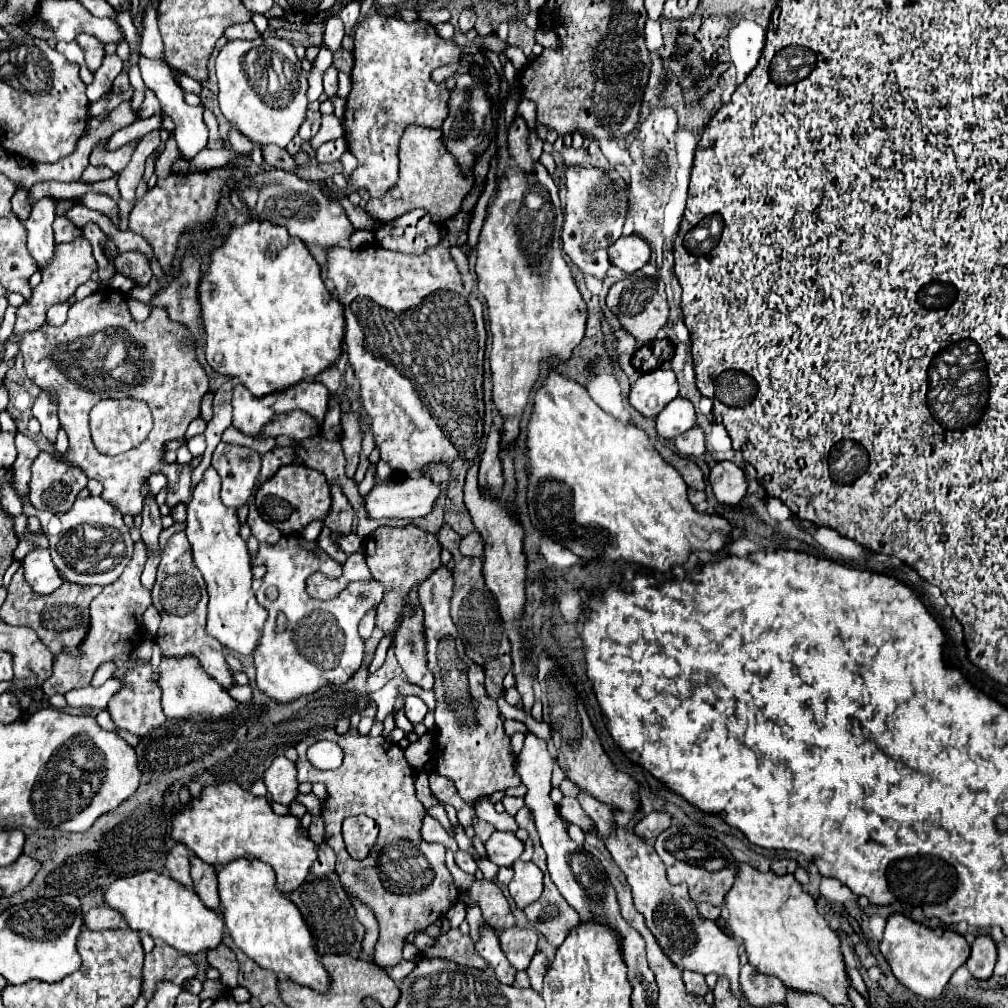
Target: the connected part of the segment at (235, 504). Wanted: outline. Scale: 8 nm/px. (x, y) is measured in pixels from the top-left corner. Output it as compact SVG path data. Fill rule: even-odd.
M219 443L211 465L223 479L221 501L229 509L243 507L251 495L253 487L259 479L261 457L257 451L233 443Z

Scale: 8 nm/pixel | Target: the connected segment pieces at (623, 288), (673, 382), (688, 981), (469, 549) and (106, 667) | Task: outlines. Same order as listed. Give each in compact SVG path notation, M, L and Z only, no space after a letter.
M643 273L627 275L625 279L617 281L609 289L609 293L607 293L607 307L619 319L621 329L625 329L625 333L635 337L637 345L641 347L641 345L653 341L655 335L659 333L659 329L667 323L669 307L667 307L665 283L659 277L647 277Z
M671 369L641 375L629 391L629 403L643 417L657 417L663 407L677 397L677 377Z
M683 971L683 981L689 993L697 995L697 997L705 997L709 993L709 987L705 983L705 977L699 973L691 973L691 971Z
M473 531L469 533L463 541L461 541L461 549L459 549L463 555L467 557L481 557L483 555L483 541L479 539L479 533Z
M105 661L105 663L101 663L101 665L97 667L97 671L95 671L95 675L93 675L91 685L93 685L93 687L103 685L103 683L113 675L113 671L115 671L115 669L117 669L117 665L115 665L113 661Z

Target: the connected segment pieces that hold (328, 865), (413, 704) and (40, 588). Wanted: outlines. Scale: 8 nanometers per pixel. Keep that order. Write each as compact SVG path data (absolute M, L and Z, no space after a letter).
M323 843L318 848L318 862L320 863L319 867L311 867L310 872L319 877L323 877L328 873L335 871L336 865L336 855L334 851L327 844Z
M407 697L407 703L405 703L405 715L411 723L421 723L427 715L427 705L419 699L419 697Z
M35 549L31 551L25 559L23 559L23 567L25 567L25 575L27 581L31 583L31 587L39 593L39 595L49 595L55 589L59 589L63 585L61 575L57 573L49 549Z

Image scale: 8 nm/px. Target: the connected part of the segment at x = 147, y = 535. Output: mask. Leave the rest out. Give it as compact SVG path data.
M147 483L143 485L143 495L145 495L145 507L143 507L143 523L141 523L141 537L143 543L147 545L147 551L157 553L159 551L159 533L161 533L161 515L159 507L155 505L155 499L147 497Z

